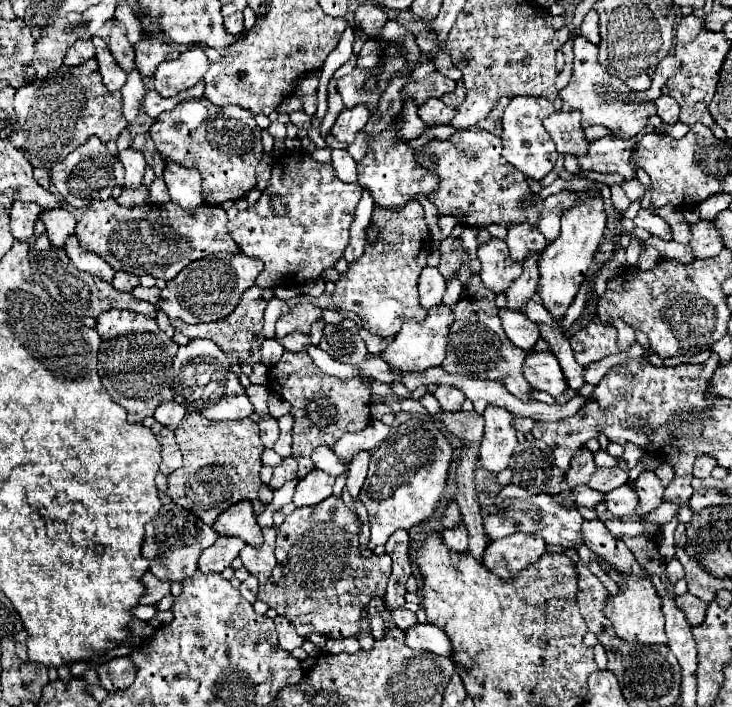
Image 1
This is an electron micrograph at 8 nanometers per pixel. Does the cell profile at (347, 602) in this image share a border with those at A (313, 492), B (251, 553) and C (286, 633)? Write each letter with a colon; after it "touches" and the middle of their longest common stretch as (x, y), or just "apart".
A: touches (315, 503)
B: touches (275, 557)
C: touches (291, 624)

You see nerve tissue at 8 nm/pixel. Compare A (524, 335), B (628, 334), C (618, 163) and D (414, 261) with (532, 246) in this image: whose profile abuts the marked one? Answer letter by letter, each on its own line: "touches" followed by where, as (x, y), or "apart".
A: apart
B: apart
C: apart
D: apart

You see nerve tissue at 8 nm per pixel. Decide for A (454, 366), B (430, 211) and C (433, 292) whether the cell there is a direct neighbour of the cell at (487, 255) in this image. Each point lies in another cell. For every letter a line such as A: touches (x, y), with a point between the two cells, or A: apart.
A: touches (485, 285)
B: apart
C: apart

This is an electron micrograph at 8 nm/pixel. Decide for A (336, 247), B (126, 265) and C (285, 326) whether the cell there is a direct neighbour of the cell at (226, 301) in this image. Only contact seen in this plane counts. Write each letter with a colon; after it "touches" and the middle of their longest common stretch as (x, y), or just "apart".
A: touches (258, 259)
B: touches (201, 259)
C: apart

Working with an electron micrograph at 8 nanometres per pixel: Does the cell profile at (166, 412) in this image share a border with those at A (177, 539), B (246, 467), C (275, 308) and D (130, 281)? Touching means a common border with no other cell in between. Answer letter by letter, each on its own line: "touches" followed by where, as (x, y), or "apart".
A: apart
B: touches (181, 421)
C: apart
D: apart

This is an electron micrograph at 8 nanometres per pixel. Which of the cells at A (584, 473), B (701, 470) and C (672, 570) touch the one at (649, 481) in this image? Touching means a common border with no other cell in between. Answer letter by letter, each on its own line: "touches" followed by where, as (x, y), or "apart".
A: apart
B: apart
C: apart

